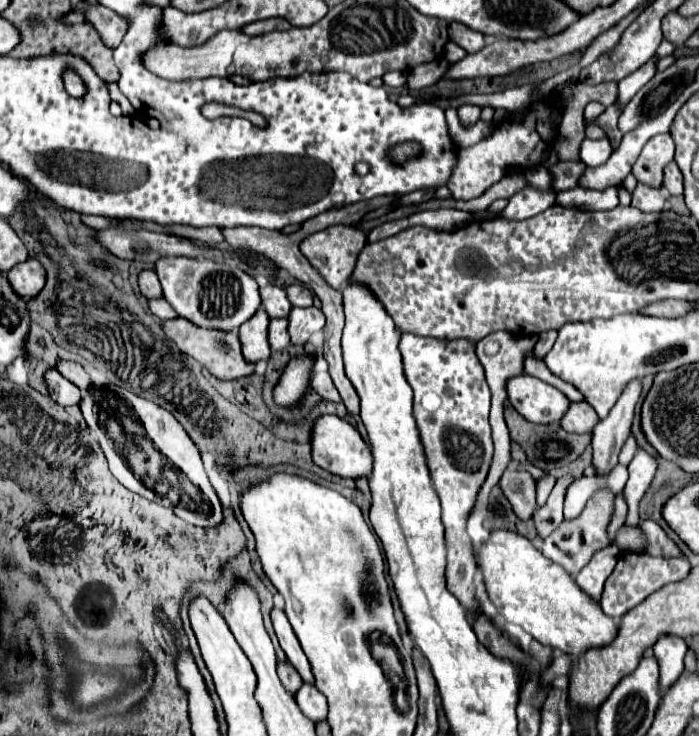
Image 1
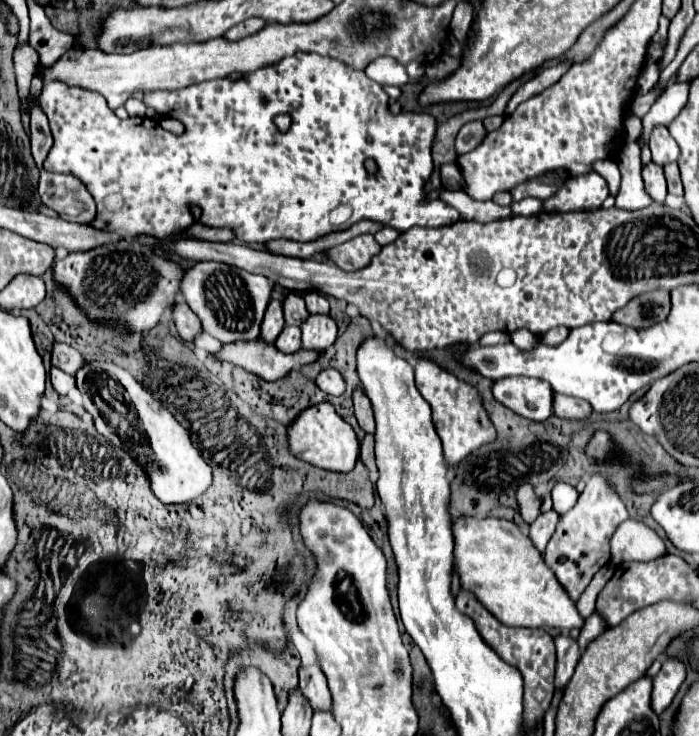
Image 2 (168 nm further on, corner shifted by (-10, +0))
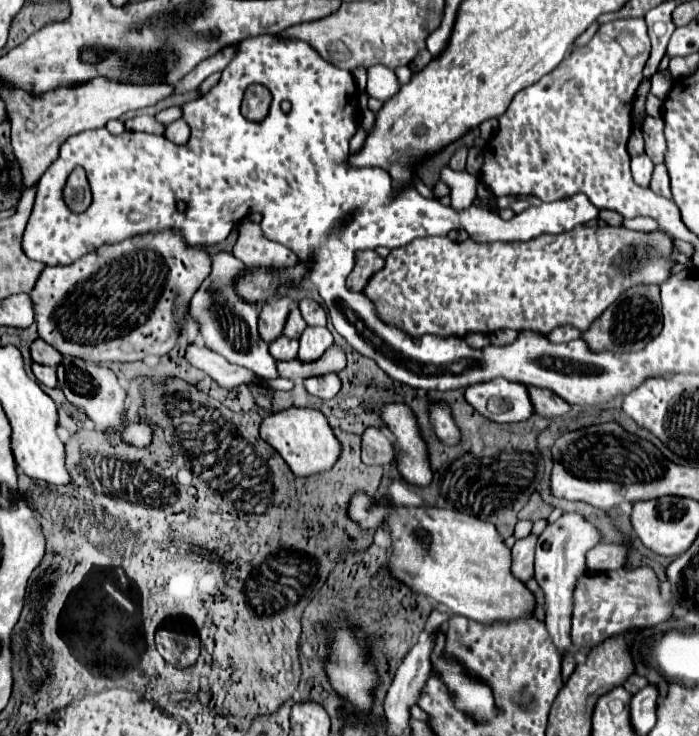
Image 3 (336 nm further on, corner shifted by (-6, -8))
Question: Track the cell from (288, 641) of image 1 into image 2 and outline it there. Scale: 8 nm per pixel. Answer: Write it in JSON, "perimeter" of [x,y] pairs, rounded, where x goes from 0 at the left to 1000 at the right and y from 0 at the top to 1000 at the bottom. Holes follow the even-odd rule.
{"perimeter":[[[439,904],[428,909],[428,939],[442,950],[448,966],[474,963],[474,944],[468,936],[468,923],[456,904]]]}

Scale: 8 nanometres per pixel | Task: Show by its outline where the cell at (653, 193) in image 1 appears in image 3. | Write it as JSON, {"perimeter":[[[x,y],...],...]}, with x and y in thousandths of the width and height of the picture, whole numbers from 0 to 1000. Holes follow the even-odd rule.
{"perimeter":[[[920,208],[903,216],[903,235],[911,251],[917,254],[928,254],[931,246],[931,235],[934,235],[934,219]]]}

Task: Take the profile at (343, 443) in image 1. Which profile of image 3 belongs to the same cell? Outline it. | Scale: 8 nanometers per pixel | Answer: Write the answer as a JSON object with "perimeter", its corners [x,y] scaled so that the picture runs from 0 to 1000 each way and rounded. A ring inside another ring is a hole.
{"perimeter":[[[416,553],[408,558],[391,561],[373,572],[371,591],[408,624],[408,629],[422,645],[448,645],[456,640],[468,640],[479,632],[488,615],[488,605],[476,591],[476,583],[471,580],[462,561],[451,556]]]}

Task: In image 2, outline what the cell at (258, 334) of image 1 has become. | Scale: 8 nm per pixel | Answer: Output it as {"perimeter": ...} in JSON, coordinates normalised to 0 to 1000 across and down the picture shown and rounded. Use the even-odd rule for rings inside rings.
{"perimeter":[[[391,406],[379,423],[379,433],[376,433],[376,442],[373,442],[373,455],[371,461],[373,463],[385,463],[385,466],[393,466],[396,455],[402,452],[405,447],[405,423],[402,423],[402,409]]]}

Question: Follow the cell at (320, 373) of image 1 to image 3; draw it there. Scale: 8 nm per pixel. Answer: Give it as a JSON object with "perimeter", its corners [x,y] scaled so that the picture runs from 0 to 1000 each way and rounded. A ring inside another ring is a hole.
{"perimeter":[[[471,507],[471,510],[459,510],[459,512],[445,512],[436,518],[436,529],[451,537],[451,539],[459,539],[459,542],[474,542],[485,534],[488,529],[488,518],[479,507]]]}

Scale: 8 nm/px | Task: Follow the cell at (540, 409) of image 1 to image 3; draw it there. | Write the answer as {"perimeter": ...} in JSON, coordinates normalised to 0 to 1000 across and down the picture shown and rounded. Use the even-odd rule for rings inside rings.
{"perimeter":[[[691,518],[665,529],[665,545],[691,567],[714,575],[751,572],[763,561],[763,550],[751,523],[720,518]]]}

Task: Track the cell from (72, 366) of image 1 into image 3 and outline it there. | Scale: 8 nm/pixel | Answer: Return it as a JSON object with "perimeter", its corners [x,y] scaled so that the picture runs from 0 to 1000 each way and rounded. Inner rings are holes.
{"perimeter":[[[50,461],[41,474],[44,474],[44,488],[47,488],[50,493],[70,496],[70,499],[76,499],[76,501],[87,493],[87,480],[84,480],[82,474],[76,474],[73,469],[62,466],[59,461]]]}

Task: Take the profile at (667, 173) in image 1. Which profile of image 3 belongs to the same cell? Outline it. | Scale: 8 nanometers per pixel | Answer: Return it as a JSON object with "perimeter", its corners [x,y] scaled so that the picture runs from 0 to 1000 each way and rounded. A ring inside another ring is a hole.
{"perimeter":[[[937,224],[934,238],[931,238],[931,251],[928,257],[946,268],[960,270],[960,251],[957,251],[957,240],[954,240],[954,230],[951,224]]]}

